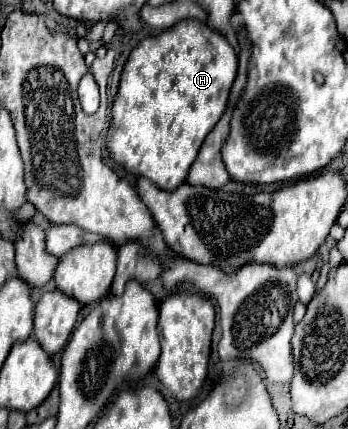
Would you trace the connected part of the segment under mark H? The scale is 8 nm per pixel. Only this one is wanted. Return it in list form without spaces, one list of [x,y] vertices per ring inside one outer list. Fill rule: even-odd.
[[[199,20],[179,22],[167,32],[139,42],[123,68],[119,92],[111,110],[111,126],[107,132],[109,156],[133,176],[153,180],[161,190],[171,192],[183,184],[205,136],[225,112],[227,96],[237,76],[237,66],[235,48],[227,42],[227,38],[213,32]]]

